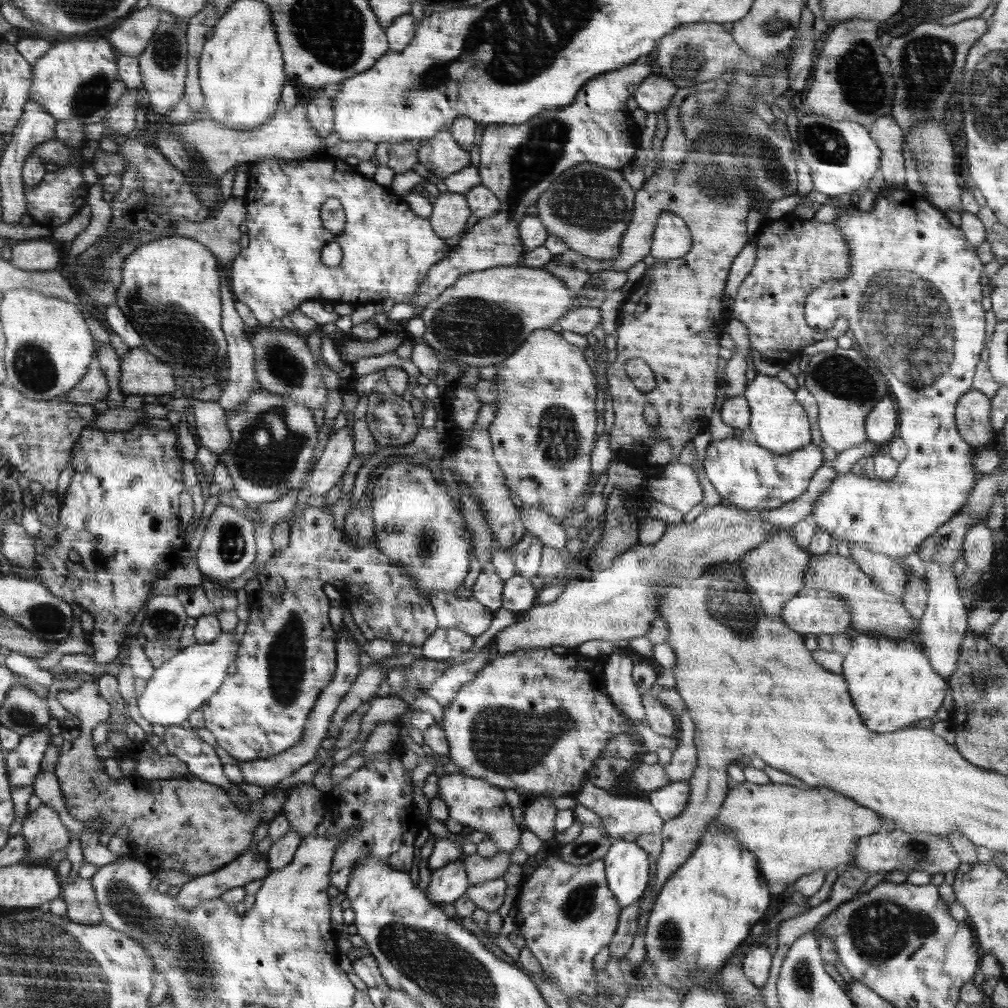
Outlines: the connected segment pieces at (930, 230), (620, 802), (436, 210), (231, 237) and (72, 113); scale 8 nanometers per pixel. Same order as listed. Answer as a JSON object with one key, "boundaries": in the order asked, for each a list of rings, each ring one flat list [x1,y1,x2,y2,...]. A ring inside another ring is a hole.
{"boundaries":[[[885,186,880,193,876,194,874,208,872,211,865,213,859,210,858,206,844,204,841,206,837,202,832,202,828,206,834,208,839,214,834,224,839,226,840,232,849,244,851,251,851,271,847,274,847,278,838,282,837,278,833,278,832,282,825,282,818,290,813,290,806,302,806,319,808,326,815,327,817,331,825,331,832,328,832,324,836,326,839,322,834,322,840,314,846,316,852,322,852,332,856,337,856,343,859,350,864,350,864,355,868,354,870,359,876,360,876,364,880,366,880,372,888,379,888,386,891,386,892,396,896,398,898,404,898,419,896,436,899,436,907,446,907,456,901,460,896,473,892,480,881,481,880,479,869,479,864,475,858,476,854,473,838,474,833,483,820,495,819,501,813,506,811,514,807,520,814,521,818,526,818,530,824,531,830,536,836,536,840,541,848,541,854,543,870,552,880,552,890,558,908,557,909,554,916,553,917,550,927,539,939,530,939,526,946,525,954,516,957,516,962,509,966,508,966,504,970,498,972,487,979,478,979,474,975,472,970,461,970,448,972,447,960,434,955,423,956,403,960,400,963,393,973,388,973,376,978,362,985,355,985,311,982,309,981,300,982,285,984,284,982,271,984,263,978,258,976,248,970,248,970,243,966,242,966,237,962,234,962,230,954,228,946,216,942,212,938,212,935,204,924,202,922,206,916,206,916,212,900,212,904,210,904,202,908,202,912,198,912,194,903,186]],[[585,779,583,788,576,794,576,799,578,803,588,808,588,810,592,810,602,819,602,825,604,825,609,836,614,839,623,834,628,834,628,832,634,832,637,835,656,834,660,832,664,825,662,818,645,795,619,797,594,786,589,780]],[[446,192,438,196,429,216,435,233,443,239,458,236,472,216,469,205,462,194]],[[242,197,231,198,218,208,214,215,210,215,204,221,176,221,174,233,178,236,196,239,196,242,206,245,219,258,222,263,230,266,233,258,243,249,240,245,240,225,245,222,245,203]],[[99,38,98,40,94,40,94,42,91,42,90,40,72,40,66,42,56,42,55,40,53,41,53,45,44,54,44,56,36,60,35,76,32,82,31,100,36,100,36,102,38,102,40,106,46,109,48,115,56,119,57,121,74,120,76,122,82,122,86,126,104,121,104,119,111,112,111,110,118,105,120,98,130,91,131,90,128,90,127,87,124,86,122,80,119,79,118,53,114,50,114,47,111,45,111,42,108,39]]]}

